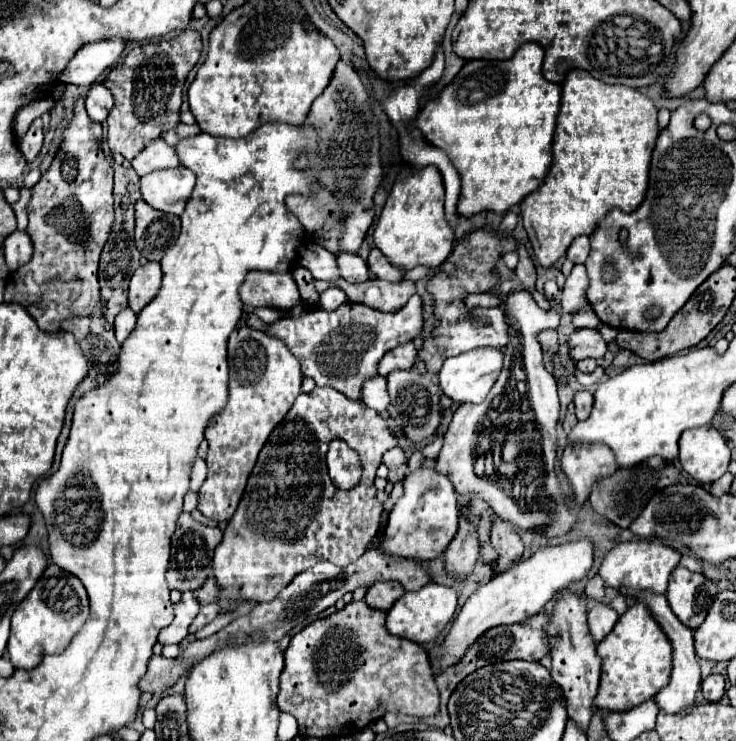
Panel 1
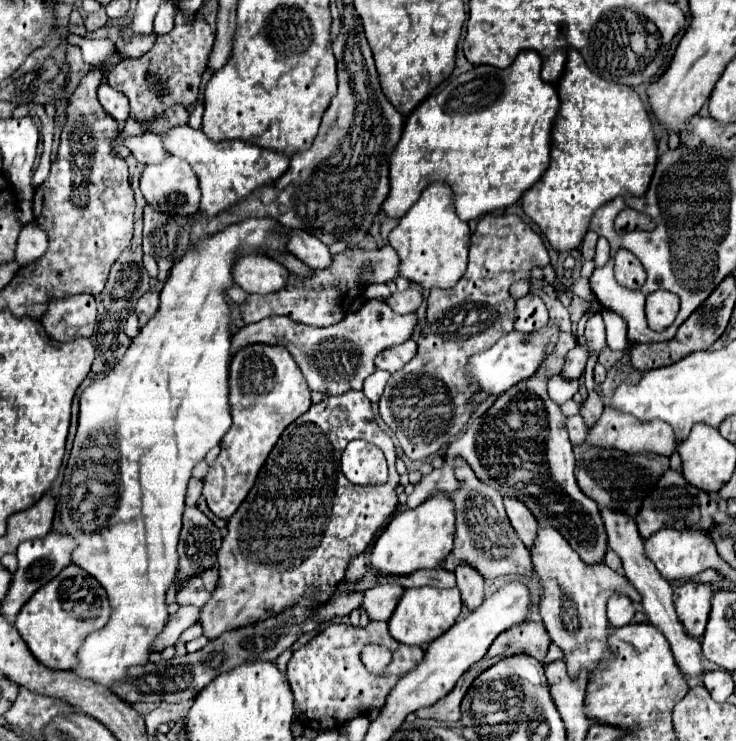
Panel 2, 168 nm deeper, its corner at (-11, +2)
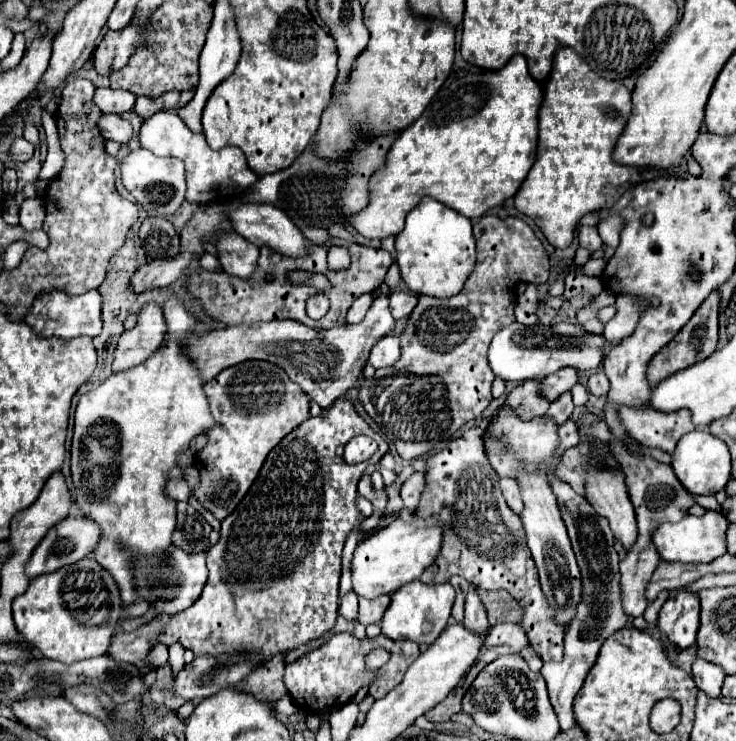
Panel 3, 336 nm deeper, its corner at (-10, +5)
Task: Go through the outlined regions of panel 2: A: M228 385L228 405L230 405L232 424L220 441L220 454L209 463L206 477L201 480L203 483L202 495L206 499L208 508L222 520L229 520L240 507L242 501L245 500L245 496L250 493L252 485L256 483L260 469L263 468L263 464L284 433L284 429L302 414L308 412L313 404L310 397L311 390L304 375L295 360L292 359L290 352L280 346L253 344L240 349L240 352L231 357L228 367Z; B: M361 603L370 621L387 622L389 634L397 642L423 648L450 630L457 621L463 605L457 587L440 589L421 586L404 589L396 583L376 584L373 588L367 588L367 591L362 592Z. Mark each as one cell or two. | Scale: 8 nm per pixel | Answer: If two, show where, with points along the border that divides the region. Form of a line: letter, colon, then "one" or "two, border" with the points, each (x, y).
A: one
B: two, border (405, 589), (397, 605), (387, 621)

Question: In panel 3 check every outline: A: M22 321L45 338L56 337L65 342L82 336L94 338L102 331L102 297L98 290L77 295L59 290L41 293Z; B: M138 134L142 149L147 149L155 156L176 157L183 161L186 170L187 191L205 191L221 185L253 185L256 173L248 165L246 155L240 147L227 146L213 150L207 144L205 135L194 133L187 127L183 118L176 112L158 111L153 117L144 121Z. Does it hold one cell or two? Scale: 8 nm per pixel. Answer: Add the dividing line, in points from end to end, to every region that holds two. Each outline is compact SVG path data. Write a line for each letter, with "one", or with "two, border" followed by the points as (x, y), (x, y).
A: one
B: one

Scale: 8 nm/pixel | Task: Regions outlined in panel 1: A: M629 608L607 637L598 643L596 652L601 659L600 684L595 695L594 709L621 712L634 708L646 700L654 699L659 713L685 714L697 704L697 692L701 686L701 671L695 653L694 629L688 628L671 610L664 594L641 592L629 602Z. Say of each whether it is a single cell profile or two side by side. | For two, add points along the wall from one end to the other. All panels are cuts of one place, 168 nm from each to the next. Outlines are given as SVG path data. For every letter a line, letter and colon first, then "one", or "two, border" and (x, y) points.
A: two, border (635, 600), (643, 602), (648, 607), (672, 646), (669, 681), (654, 698)

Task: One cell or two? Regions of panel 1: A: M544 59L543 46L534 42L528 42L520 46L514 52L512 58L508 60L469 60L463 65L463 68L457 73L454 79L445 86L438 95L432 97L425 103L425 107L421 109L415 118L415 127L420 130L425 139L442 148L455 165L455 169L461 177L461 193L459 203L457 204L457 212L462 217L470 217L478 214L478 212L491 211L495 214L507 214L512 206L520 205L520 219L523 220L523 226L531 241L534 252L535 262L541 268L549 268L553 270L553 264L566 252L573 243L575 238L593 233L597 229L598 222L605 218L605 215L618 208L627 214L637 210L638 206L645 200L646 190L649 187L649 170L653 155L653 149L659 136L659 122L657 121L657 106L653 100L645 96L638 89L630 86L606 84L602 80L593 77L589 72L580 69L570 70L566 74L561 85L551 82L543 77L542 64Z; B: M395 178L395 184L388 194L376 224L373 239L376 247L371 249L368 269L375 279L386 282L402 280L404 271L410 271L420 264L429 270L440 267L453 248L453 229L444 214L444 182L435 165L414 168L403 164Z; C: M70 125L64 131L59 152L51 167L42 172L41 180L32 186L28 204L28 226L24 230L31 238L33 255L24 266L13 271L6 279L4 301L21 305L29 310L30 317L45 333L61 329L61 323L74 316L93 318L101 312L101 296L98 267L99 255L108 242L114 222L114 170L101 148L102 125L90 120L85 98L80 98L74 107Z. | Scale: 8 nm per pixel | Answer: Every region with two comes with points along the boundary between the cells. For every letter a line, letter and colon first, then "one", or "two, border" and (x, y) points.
A: two, border (561, 85), (548, 171), (540, 185), (520, 205)
B: two, border (375, 247), (378, 247), (388, 259), (403, 271)
C: one

